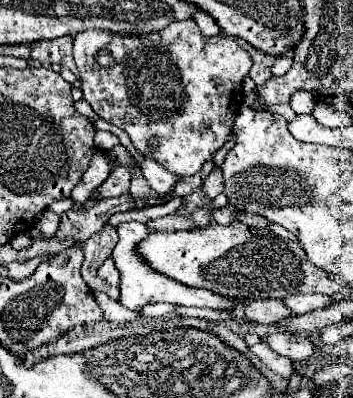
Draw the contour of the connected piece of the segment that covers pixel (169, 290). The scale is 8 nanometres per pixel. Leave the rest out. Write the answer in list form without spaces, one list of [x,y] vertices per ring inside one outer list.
[[[122,223],[116,227],[118,229],[118,243],[112,251],[112,259],[120,271],[120,305],[128,307],[130,311],[140,311],[144,305],[148,303],[156,303],[156,301],[170,301],[174,305],[190,305],[190,307],[208,307],[208,309],[228,309],[230,303],[226,301],[226,297],[220,297],[212,291],[206,289],[194,289],[194,287],[186,287],[182,283],[176,283],[160,273],[156,273],[154,269],[150,269],[142,257],[138,257],[138,253],[134,251],[136,245],[148,237],[150,229],[144,223]]]

